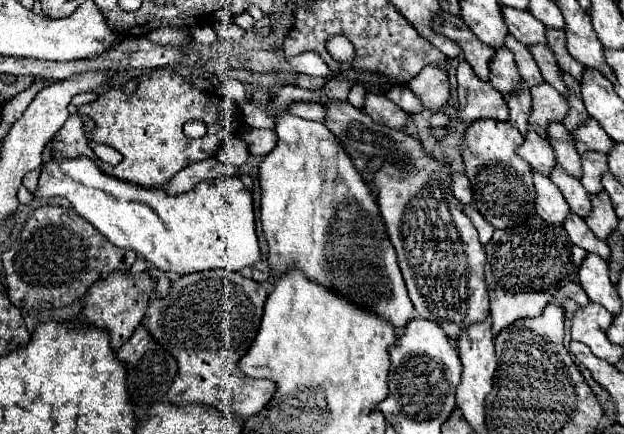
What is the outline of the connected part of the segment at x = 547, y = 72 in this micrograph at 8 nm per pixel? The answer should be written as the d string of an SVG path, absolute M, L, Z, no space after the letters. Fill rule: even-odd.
M538 44L538 46L532 46L532 48L528 48L528 50L532 52L534 60L538 62L544 80L546 80L548 84L552 84L562 96L566 96L566 94L568 94L568 88L566 88L566 82L562 80L562 70L560 70L554 54L548 50L548 46Z

